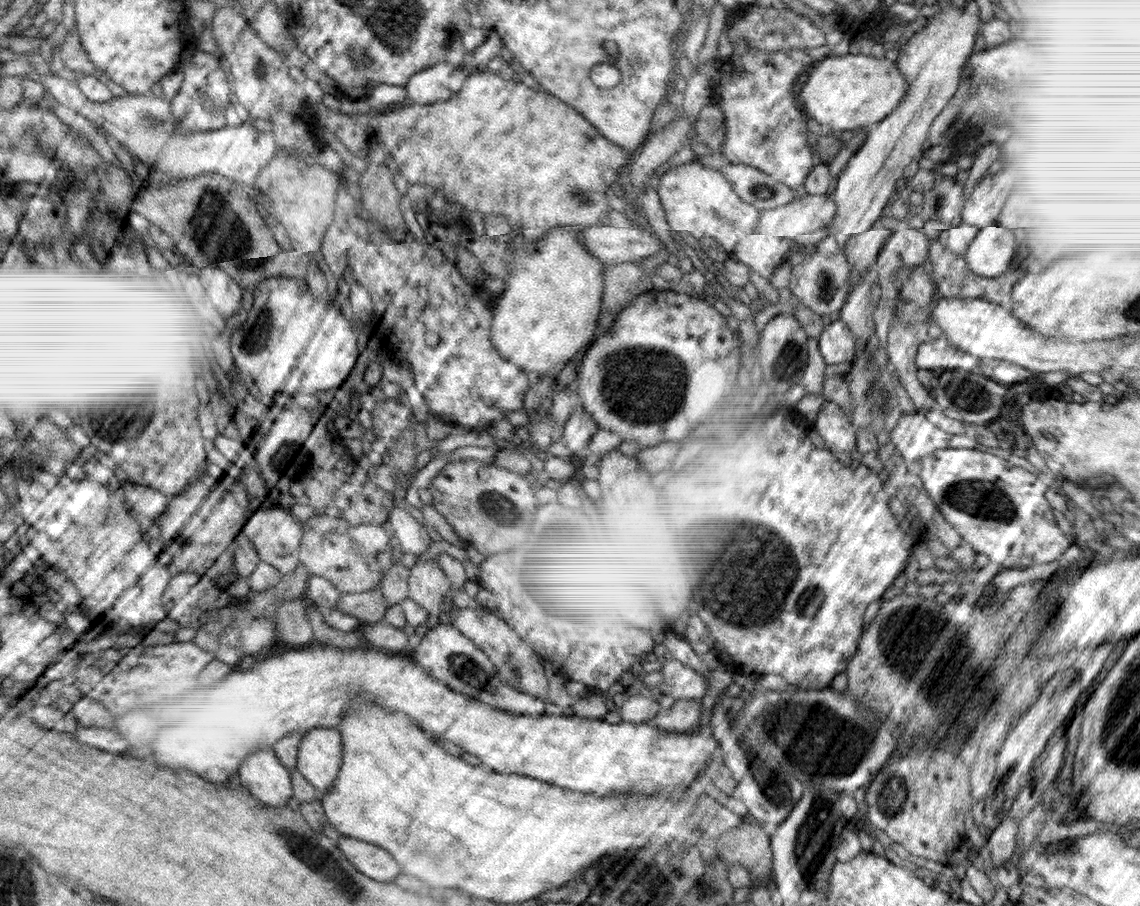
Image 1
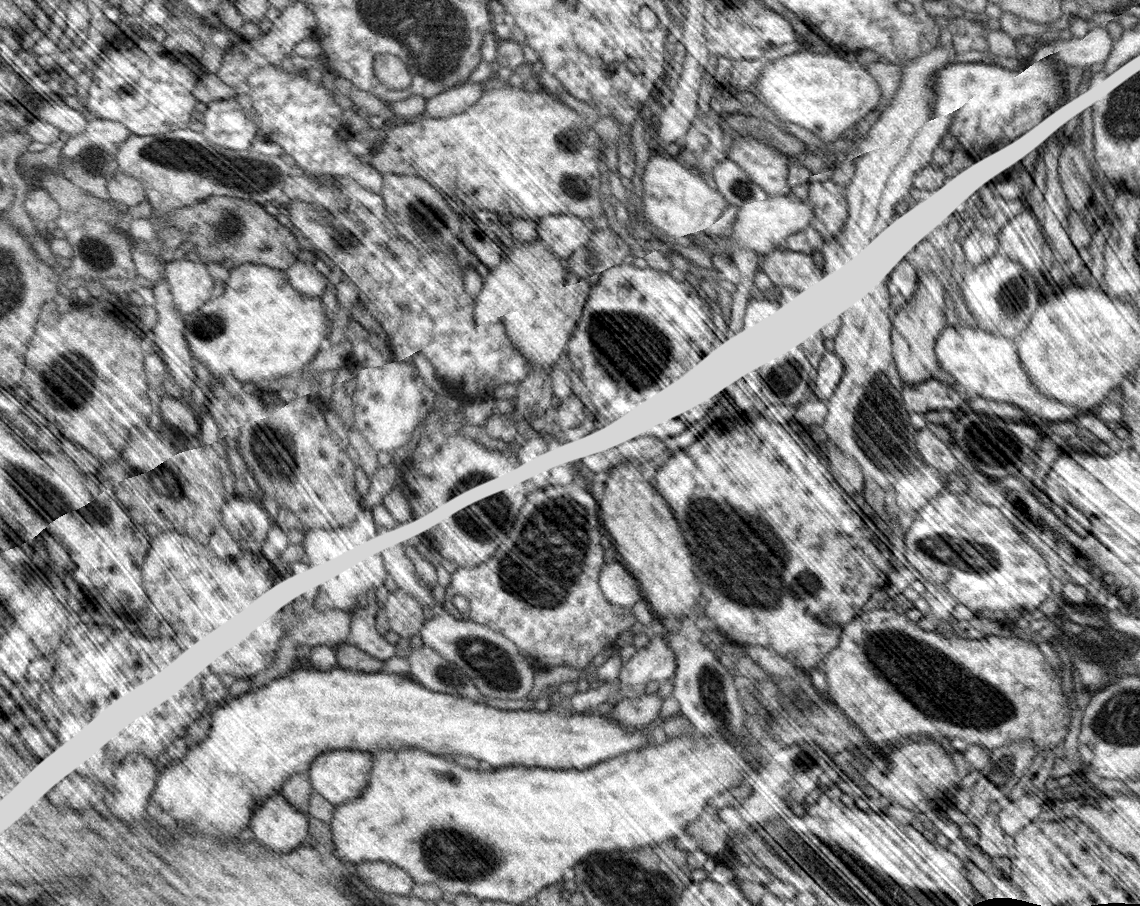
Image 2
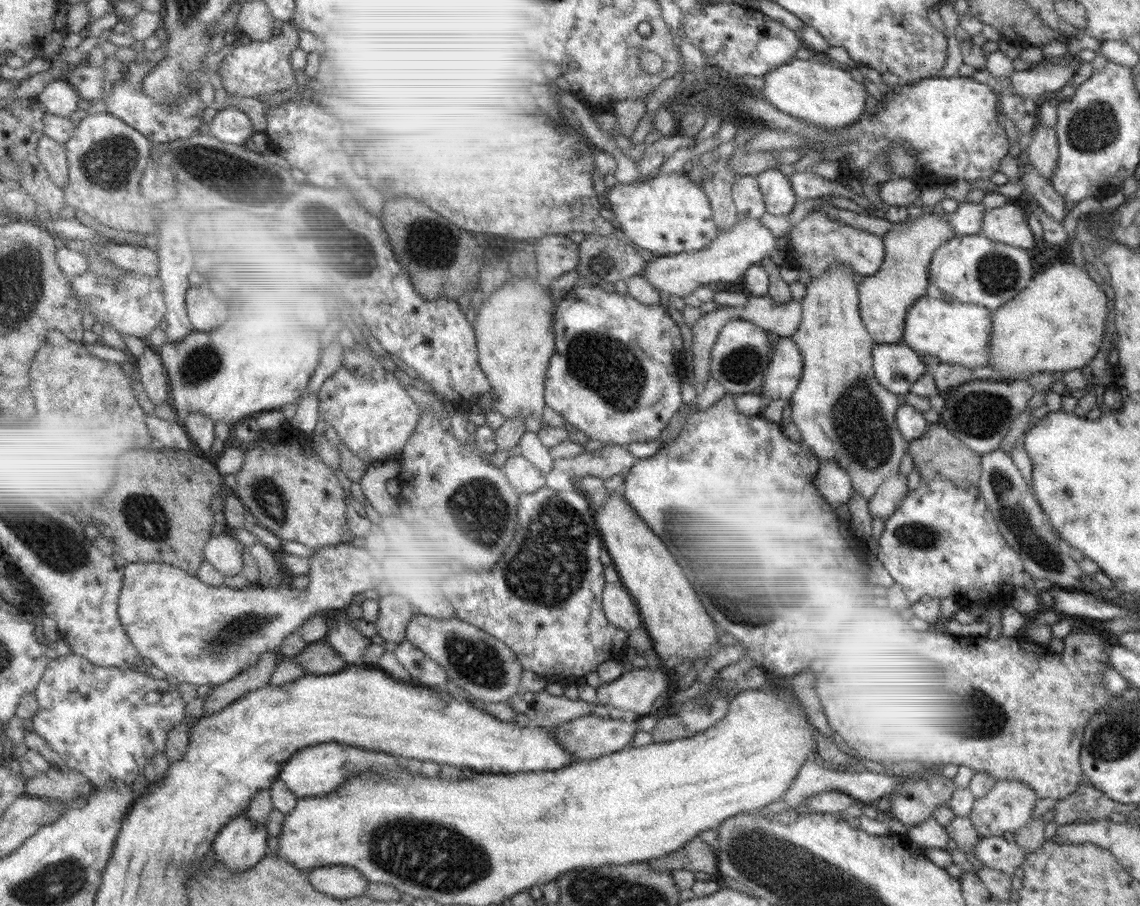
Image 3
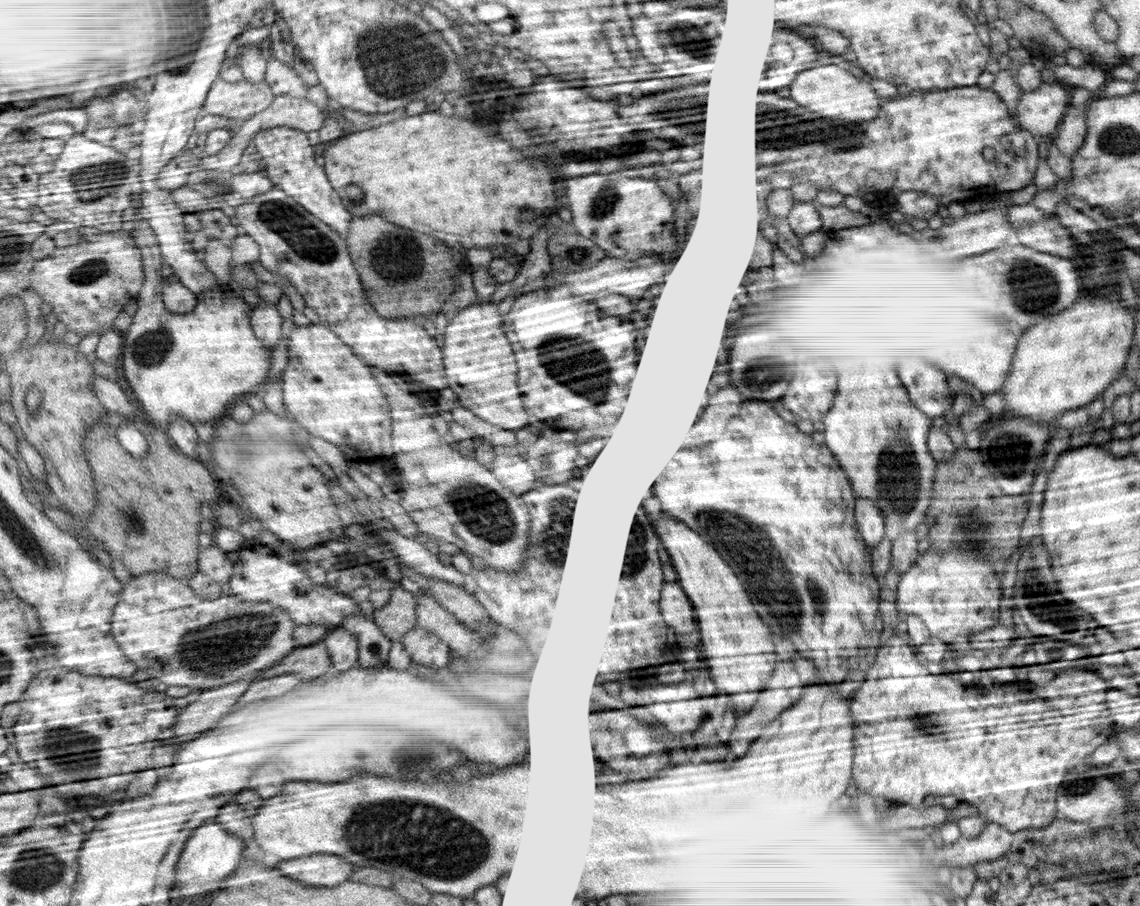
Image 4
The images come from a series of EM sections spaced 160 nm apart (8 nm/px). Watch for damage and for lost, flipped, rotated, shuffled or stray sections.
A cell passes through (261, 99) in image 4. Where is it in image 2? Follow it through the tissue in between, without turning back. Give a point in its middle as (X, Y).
(295, 24)

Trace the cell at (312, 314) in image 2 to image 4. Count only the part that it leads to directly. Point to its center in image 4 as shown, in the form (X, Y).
(184, 363)

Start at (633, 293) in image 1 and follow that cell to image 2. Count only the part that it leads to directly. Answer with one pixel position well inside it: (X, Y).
(606, 251)

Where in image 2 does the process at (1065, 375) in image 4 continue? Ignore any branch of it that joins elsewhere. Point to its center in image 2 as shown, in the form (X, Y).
(1075, 350)

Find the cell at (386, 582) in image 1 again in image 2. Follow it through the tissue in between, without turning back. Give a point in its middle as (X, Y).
(364, 636)

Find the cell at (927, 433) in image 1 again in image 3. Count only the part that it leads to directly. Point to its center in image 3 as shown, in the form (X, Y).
(887, 499)

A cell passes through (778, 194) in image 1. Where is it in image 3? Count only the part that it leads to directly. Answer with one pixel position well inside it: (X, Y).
(747, 198)

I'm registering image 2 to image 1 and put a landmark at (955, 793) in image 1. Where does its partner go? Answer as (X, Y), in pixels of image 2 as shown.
(953, 760)

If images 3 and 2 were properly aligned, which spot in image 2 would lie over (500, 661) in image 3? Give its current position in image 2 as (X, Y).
(507, 660)

